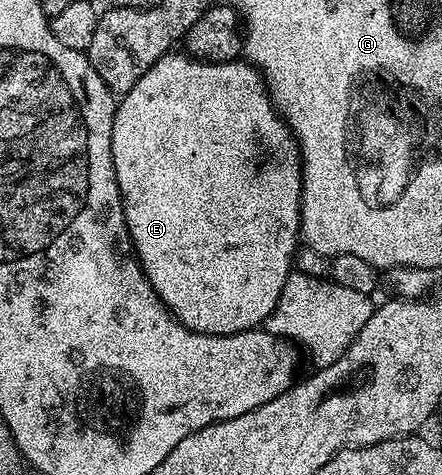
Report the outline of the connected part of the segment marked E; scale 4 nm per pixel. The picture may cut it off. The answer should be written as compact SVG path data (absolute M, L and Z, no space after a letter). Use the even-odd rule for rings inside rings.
M168 56L157 60L153 68L133 88L128 94L122 95L121 104L115 107L115 133L113 135L113 153L115 155L115 175L119 190L123 194L123 211L125 212L125 224L131 232L131 245L139 255L139 267L147 274L149 284L157 292L157 296L163 299L163 303L168 306L171 313L176 315L180 322L184 323L191 330L200 332L234 332L236 330L253 330L263 324L271 312L274 311L276 299L281 296L284 277L293 270L293 251L300 245L301 231L299 228L299 208L301 205L301 155L298 145L293 144L293 135L285 128L283 117L277 113L274 105L269 104L267 83L262 81L258 73L253 72L252 67L247 64L204 64L197 58L182 56L175 58Z

